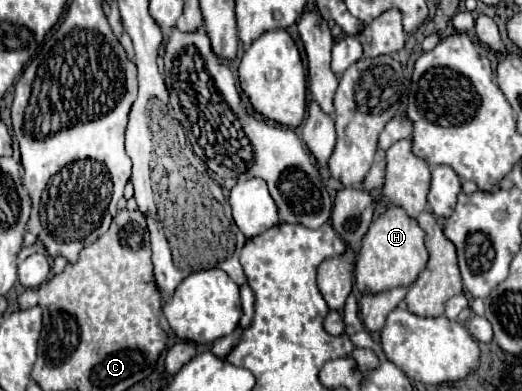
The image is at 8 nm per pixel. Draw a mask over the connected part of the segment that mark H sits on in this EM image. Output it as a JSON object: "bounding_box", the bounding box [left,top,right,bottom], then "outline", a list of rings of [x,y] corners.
{"bounding_box":[355,207,429,295],"outline":[[[391,207],[371,223],[367,235],[363,237],[359,261],[355,267],[357,287],[363,295],[383,293],[395,287],[409,287],[427,267],[427,259],[429,255],[425,247],[425,233],[417,225],[417,221],[409,219],[409,215],[401,211],[401,207]]]}

